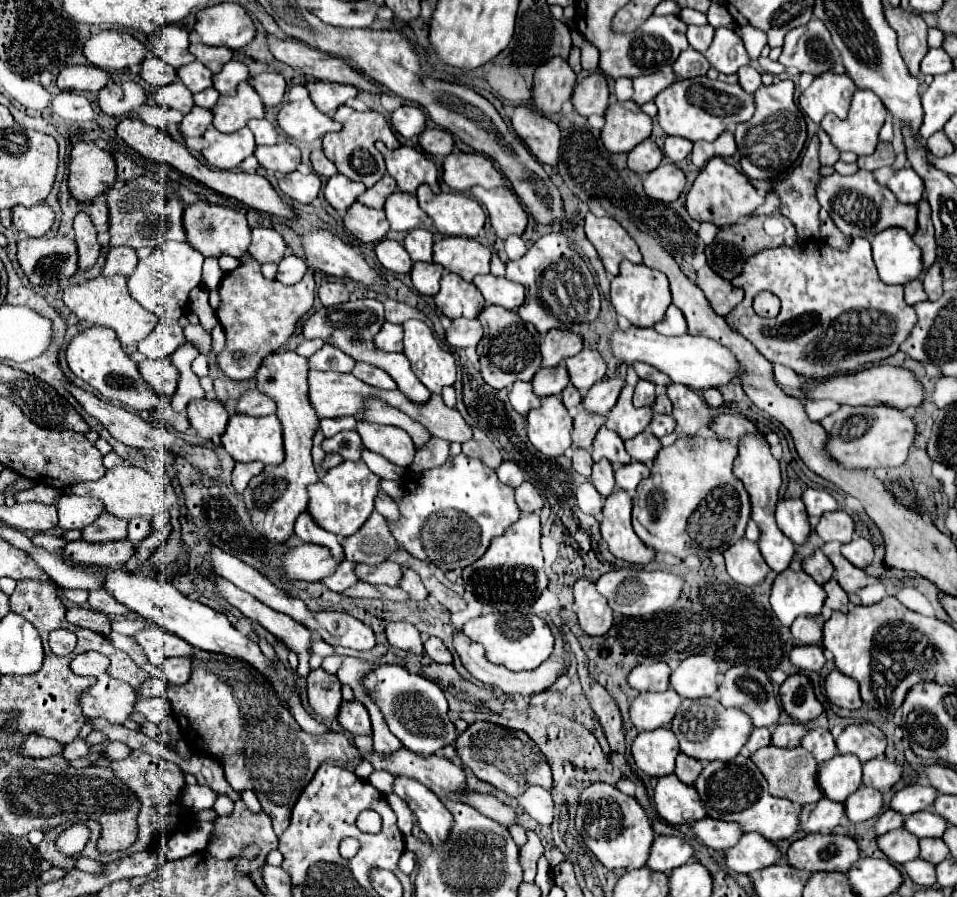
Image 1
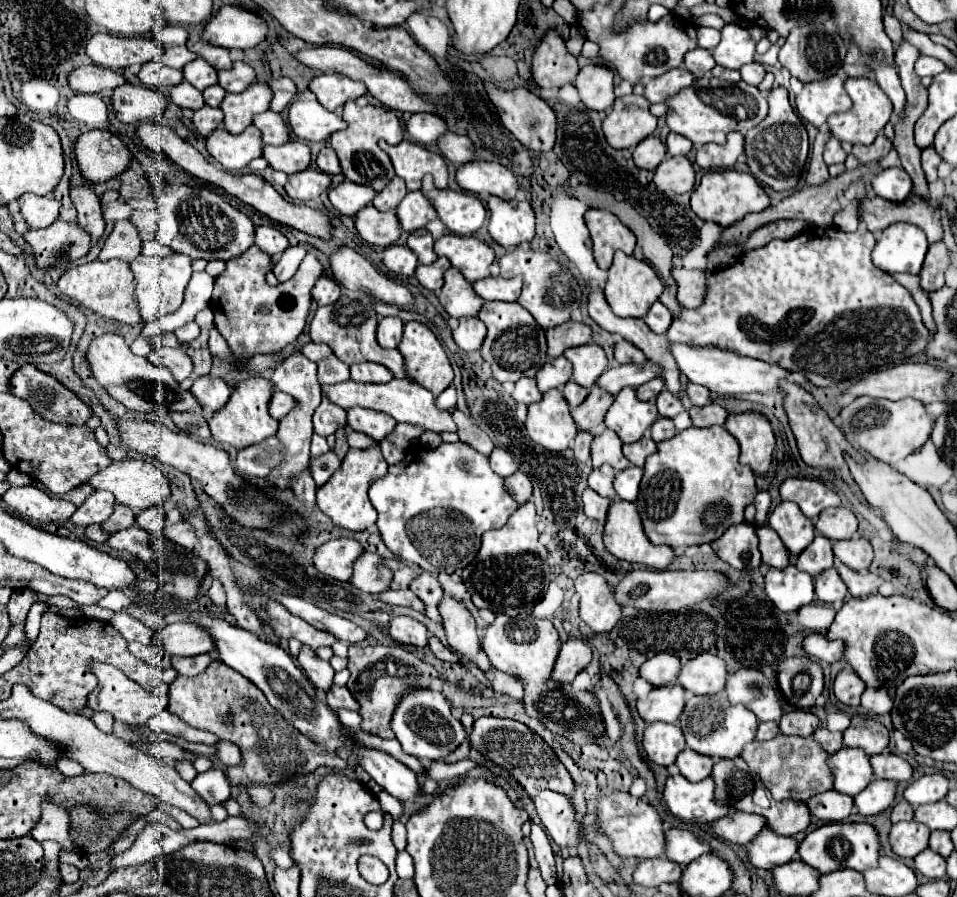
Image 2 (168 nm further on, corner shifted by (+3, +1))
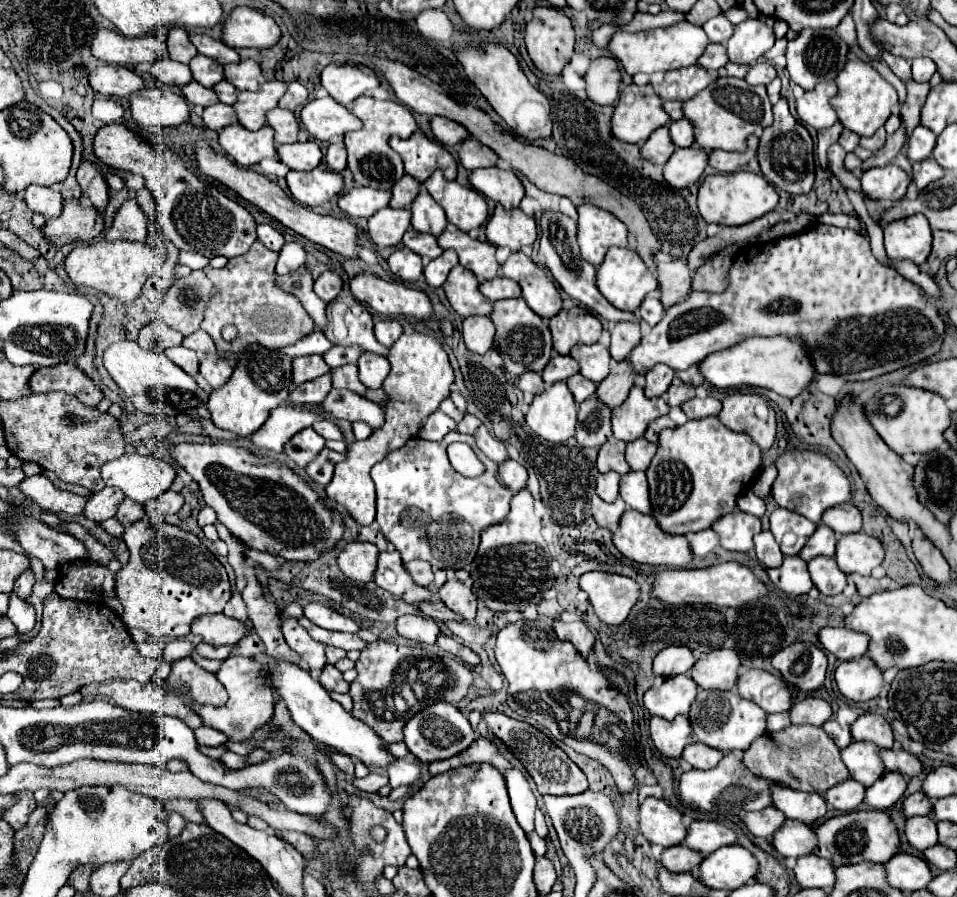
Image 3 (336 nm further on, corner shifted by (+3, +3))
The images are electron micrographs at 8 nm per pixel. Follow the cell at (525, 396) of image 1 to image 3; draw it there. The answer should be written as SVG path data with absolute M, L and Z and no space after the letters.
M524 373L518 377L518 383L516 383L524 393L532 393L532 395L538 395L546 389L546 383L542 381L540 373Z

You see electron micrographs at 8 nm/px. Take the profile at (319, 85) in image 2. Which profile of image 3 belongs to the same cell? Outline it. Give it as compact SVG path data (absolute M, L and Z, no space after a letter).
M330 63L322 71L322 87L330 93L330 97L336 97L336 101L340 101L342 105L350 105L360 95L380 87L380 79L372 69L364 65Z

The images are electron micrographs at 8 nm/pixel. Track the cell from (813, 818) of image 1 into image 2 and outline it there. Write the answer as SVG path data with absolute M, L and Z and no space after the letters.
M826 791L826 793L814 795L812 799L808 799L806 805L808 805L812 817L832 823L832 821L846 821L850 817L854 799L850 795L842 795L838 791Z

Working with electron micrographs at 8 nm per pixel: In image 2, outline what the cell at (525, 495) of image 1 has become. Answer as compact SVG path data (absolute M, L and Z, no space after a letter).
M516 471L506 479L506 489L518 505L524 505L526 501L532 499L532 483L522 471Z

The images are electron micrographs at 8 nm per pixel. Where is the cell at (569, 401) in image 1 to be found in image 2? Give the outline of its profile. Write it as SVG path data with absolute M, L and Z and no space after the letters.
M568 381L564 385L562 393L564 393L564 399L568 401L570 407L578 407L586 399L586 395L588 395L588 391L584 387L580 387L578 383L574 383L574 381Z

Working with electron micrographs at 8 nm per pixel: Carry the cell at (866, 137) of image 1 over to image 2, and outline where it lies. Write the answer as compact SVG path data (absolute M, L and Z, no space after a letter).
M856 77L856 79L846 79L844 83L850 99L852 99L852 109L846 111L846 113L838 113L838 115L832 115L828 119L828 127L832 131L832 135L838 139L838 141L846 141L846 143L862 143L862 145L870 145L876 135L884 129L884 125L888 123L890 119L890 113L892 113L892 103L890 99L884 95L884 91L880 91L880 87L866 79L866 77Z

